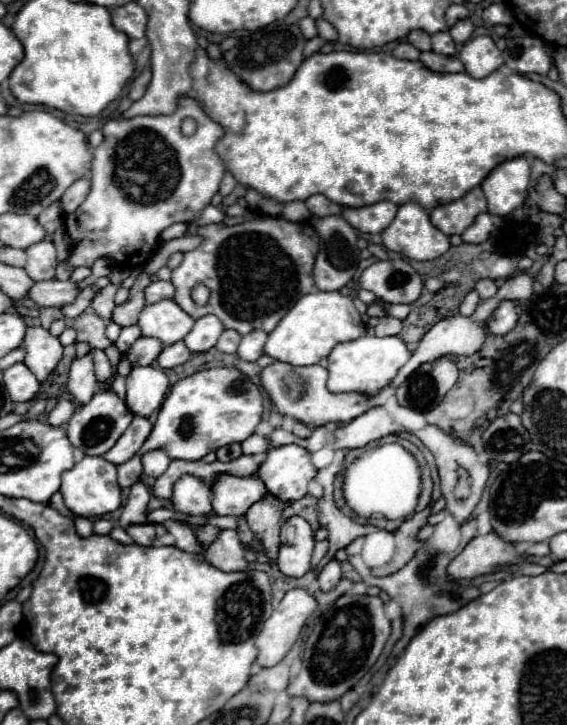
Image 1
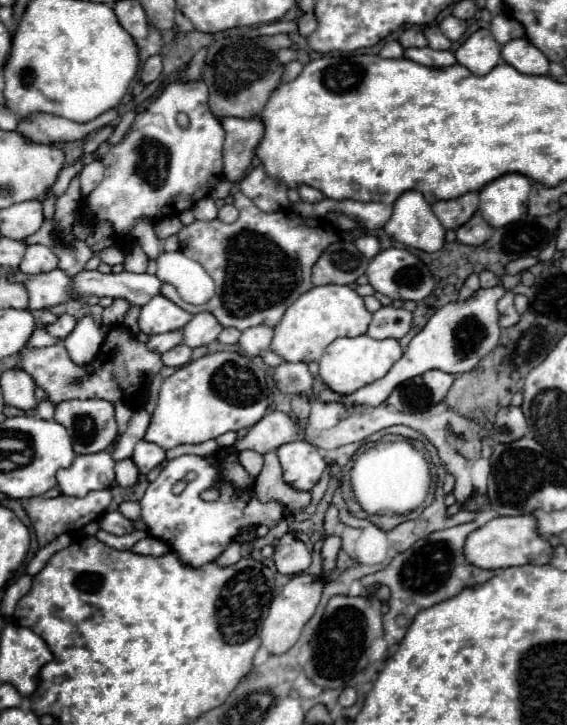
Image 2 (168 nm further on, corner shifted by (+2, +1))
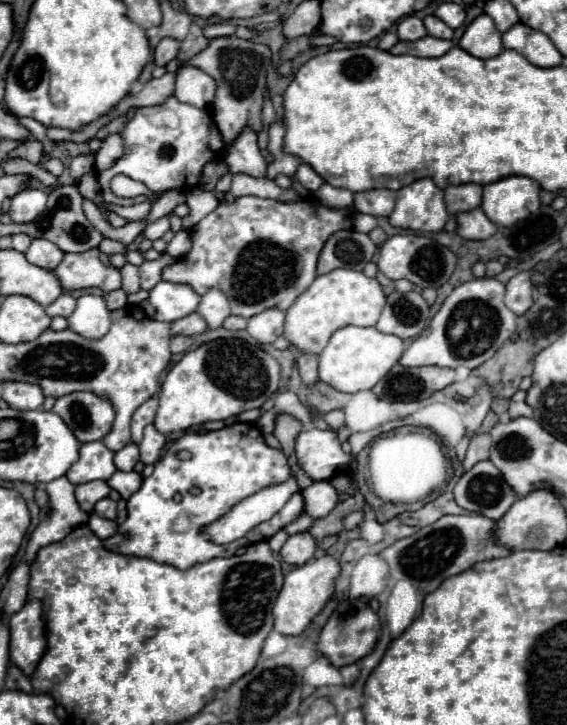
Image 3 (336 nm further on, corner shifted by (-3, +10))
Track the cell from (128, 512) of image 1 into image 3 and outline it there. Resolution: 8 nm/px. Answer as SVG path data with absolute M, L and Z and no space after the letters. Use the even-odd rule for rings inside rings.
M128 443L114 455L114 465L120 471L132 471L138 463L138 447L134 443Z

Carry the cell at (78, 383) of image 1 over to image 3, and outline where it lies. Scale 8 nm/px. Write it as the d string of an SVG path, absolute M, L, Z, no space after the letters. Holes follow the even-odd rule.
M82 295L74 313L68 317L68 329L86 337L100 339L110 329L110 311L102 295Z

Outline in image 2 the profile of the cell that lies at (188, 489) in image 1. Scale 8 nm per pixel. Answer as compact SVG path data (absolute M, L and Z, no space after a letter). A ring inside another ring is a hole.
M223 450L213 456L179 456L165 464L155 482L149 484L141 506L141 520L145 522L149 534L169 544L171 552L191 568L201 568L209 562L215 562L217 556L239 536L241 530L251 526L267 526L273 528L285 518L285 508L277 504L277 500L261 502L253 488L237 490L229 482L221 478L221 462L225 454ZM217 488L219 496L213 502L203 502L199 494L203 490Z

